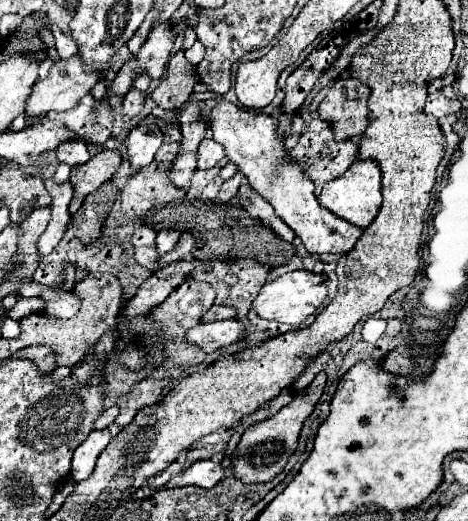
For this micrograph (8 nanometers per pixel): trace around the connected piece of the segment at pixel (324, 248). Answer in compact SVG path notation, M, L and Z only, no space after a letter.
M218 102L210 116L210 128L214 132L214 140L224 146L230 162L238 166L238 170L248 178L248 184L276 210L276 216L282 218L302 240L304 248L310 254L346 254L354 248L362 230L352 226L350 222L334 216L330 210L320 206L314 196L314 184L304 174L300 164L288 158L288 150L284 148L284 140L278 134L278 120L260 110L244 110L232 102Z

